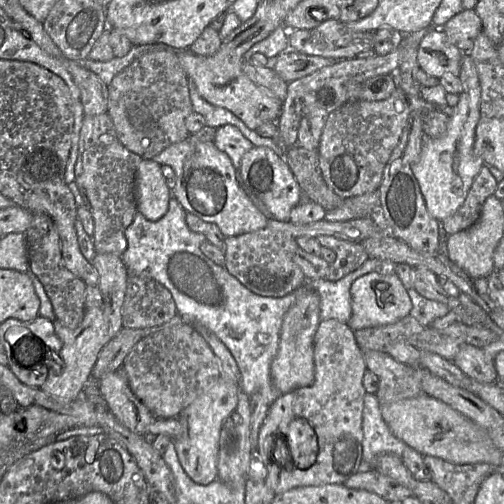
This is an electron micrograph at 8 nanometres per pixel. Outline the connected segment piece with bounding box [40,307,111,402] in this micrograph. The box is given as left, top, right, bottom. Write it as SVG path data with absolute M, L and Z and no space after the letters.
M102 307L85 308L82 322L75 329L69 329L59 320L53 321L56 335L62 341L62 348L59 355L54 359L53 364L49 363L49 374L40 389L63 402L73 401L82 396L83 390L91 379L93 367L98 355L111 339L108 331L108 323Z

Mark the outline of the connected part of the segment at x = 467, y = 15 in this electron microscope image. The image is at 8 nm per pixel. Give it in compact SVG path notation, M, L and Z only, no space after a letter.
M463 9L440 29L452 45L465 53L470 53L475 39L482 31L482 24L474 9Z

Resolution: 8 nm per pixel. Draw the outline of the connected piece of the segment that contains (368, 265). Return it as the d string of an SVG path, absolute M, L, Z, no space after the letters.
M369 258L357 270L338 281L326 279L307 280L306 286L316 290L320 296L321 321L335 319L347 323L352 314L350 289L353 282L368 273L375 272L381 260Z

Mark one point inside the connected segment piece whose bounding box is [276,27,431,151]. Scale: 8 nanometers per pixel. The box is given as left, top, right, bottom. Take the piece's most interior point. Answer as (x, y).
(324, 91)

